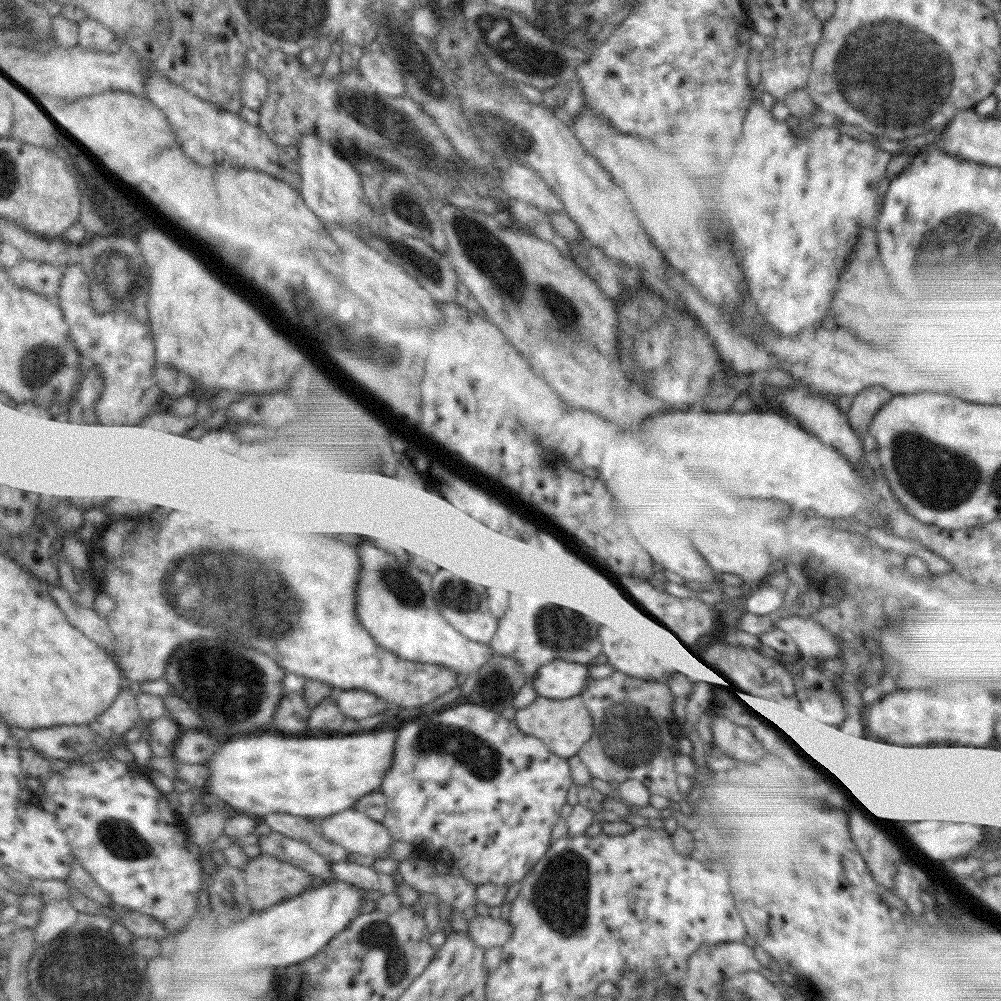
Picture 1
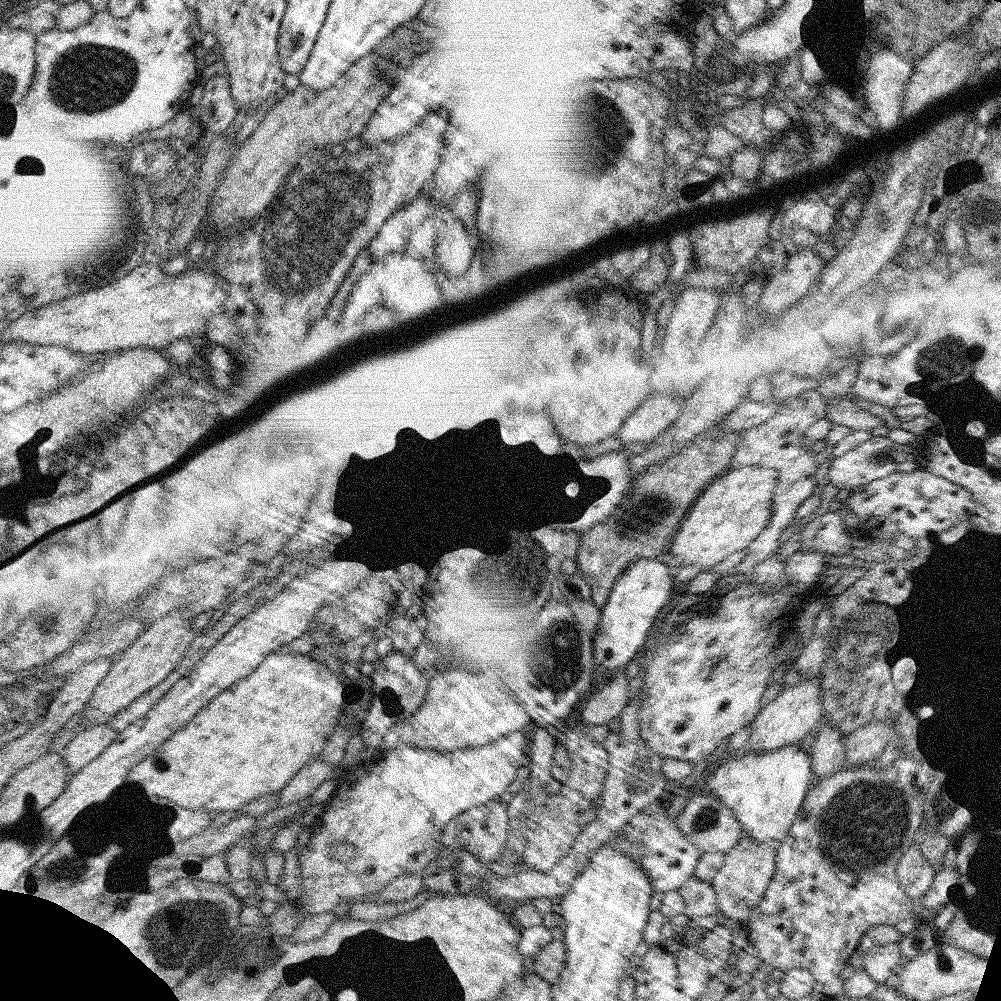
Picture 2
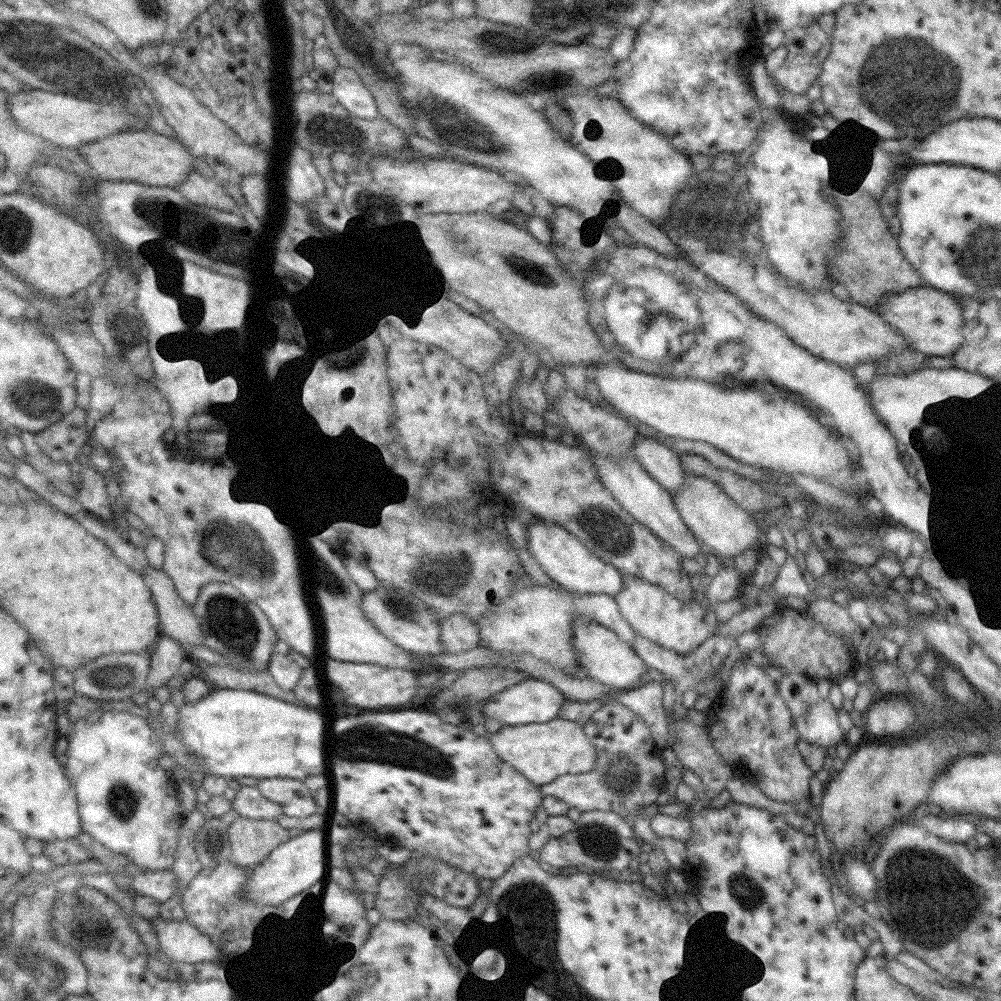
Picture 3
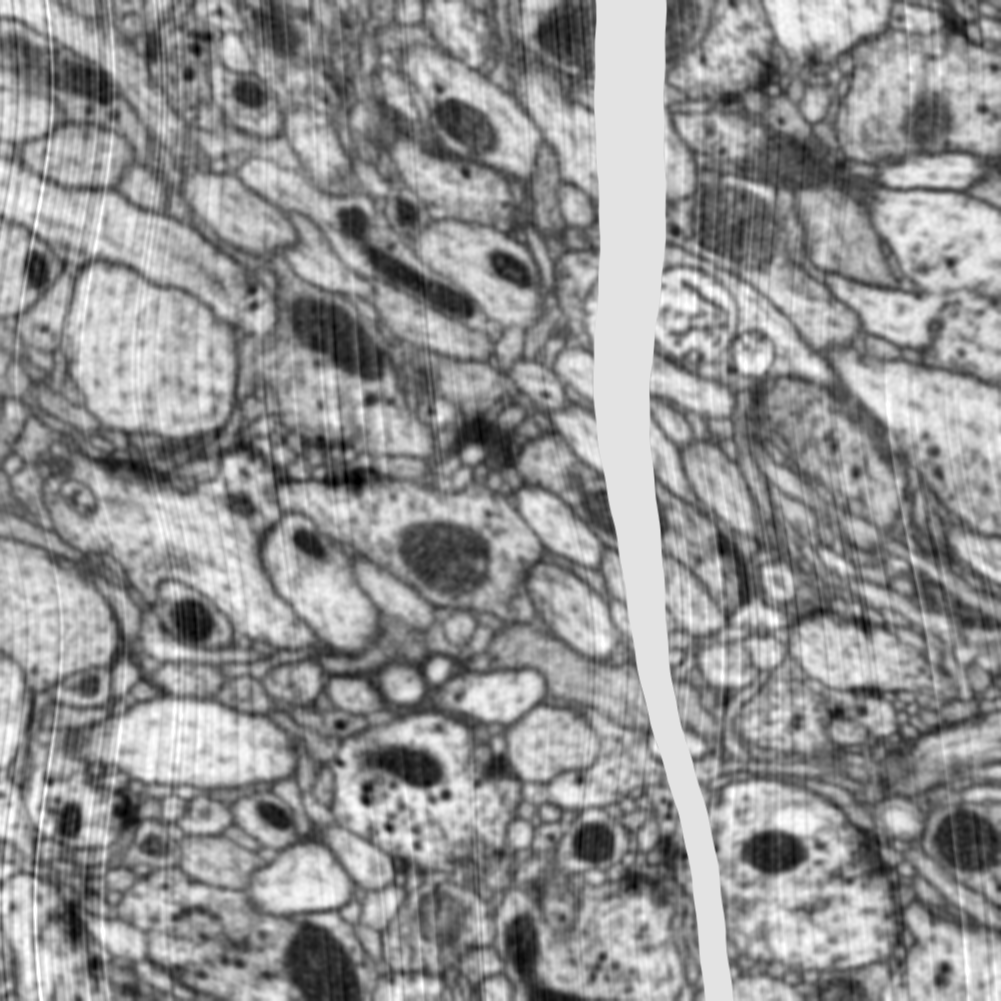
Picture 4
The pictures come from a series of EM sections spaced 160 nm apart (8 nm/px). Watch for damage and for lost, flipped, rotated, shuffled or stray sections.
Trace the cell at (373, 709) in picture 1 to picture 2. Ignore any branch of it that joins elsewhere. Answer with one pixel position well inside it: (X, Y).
(608, 702)

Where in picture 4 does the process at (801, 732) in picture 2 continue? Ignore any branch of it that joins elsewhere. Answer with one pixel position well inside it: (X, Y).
(373, 869)

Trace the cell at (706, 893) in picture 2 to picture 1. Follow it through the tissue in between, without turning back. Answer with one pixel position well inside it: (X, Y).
(292, 850)

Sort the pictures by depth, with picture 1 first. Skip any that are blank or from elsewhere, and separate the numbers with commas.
1, 3, 4, 2

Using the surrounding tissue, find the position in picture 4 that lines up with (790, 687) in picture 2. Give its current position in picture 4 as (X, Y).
(409, 870)

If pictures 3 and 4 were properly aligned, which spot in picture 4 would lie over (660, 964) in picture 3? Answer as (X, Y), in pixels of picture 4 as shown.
(641, 954)

